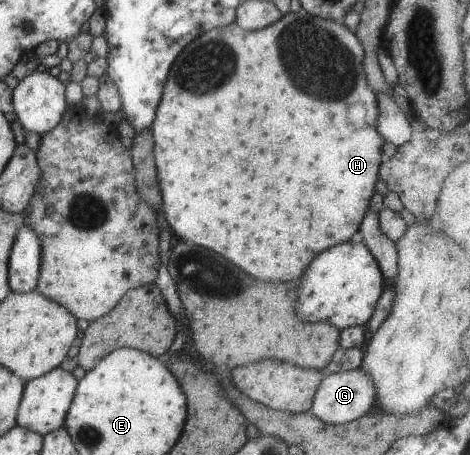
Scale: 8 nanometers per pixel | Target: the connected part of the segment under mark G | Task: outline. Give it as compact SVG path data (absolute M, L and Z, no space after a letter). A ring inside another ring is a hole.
M355 367L348 371L325 374L314 392L309 412L327 424L343 424L364 415L374 403L375 393L371 377Z

